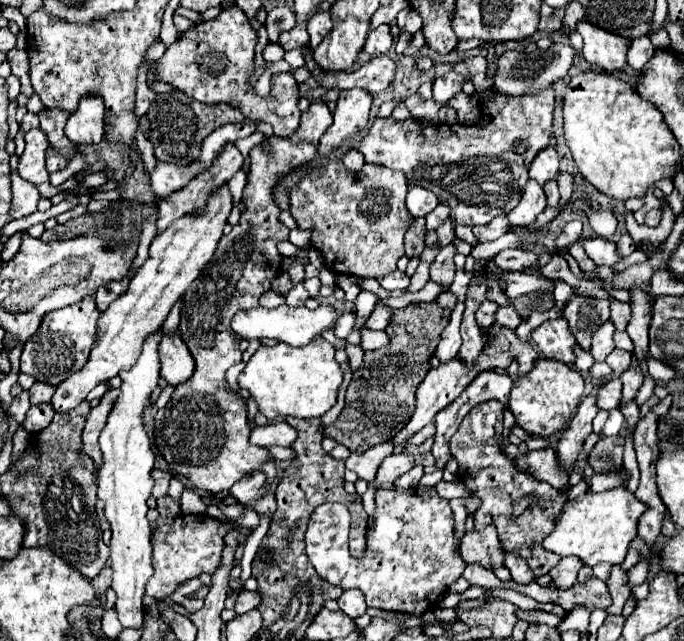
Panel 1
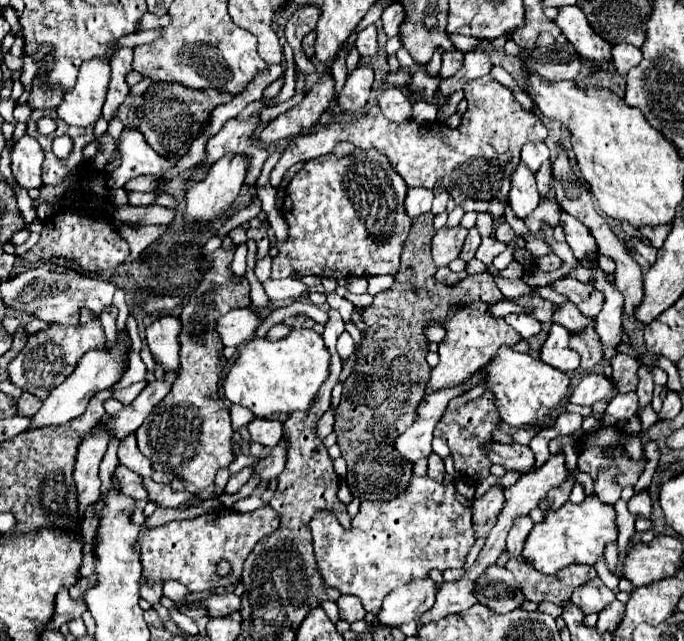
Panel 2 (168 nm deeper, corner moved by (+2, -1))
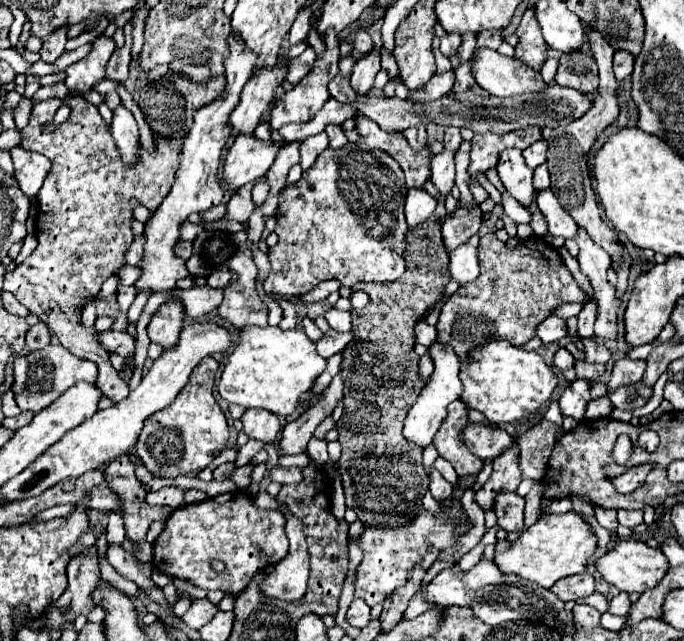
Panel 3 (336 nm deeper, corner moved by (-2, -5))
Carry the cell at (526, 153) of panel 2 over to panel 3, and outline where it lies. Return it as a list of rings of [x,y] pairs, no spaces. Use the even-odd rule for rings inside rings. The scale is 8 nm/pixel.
[[[545,139],[535,141],[533,145],[529,145],[529,149],[523,151],[523,157],[525,157],[525,163],[529,165],[529,169],[535,169],[535,167],[543,165],[545,155],[547,155],[547,141]]]

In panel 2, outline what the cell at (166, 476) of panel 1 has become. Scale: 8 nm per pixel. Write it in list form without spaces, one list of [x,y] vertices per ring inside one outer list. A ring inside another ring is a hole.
[[[119,465],[115,469],[117,473],[117,481],[121,481],[121,491],[127,493],[127,497],[133,497],[133,499],[147,499],[147,491],[143,489],[141,485],[141,477],[137,473],[133,473],[131,469]]]

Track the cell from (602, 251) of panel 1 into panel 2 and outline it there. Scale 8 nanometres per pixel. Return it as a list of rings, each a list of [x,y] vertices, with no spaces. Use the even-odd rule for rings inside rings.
[[[561,211],[559,225],[563,227],[567,243],[569,243],[575,257],[585,259],[585,257],[597,255],[597,243],[593,239],[593,235],[589,233],[589,229],[585,229],[585,225],[581,221],[577,221],[575,217]]]

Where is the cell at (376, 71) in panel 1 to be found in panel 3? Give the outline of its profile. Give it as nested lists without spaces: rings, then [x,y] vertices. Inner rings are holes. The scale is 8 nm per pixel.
[[[447,71],[447,73],[441,73],[441,75],[435,75],[425,87],[421,89],[415,89],[413,93],[409,91],[407,99],[409,101],[421,101],[421,103],[427,103],[427,101],[435,101],[439,97],[443,97],[445,93],[449,93],[449,89],[453,87],[453,81],[455,81],[455,75],[453,71]]]

